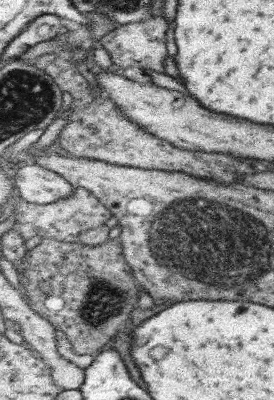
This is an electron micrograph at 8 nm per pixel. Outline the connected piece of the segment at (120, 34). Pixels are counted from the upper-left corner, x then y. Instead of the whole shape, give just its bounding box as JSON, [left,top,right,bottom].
[100,17,170,72]

